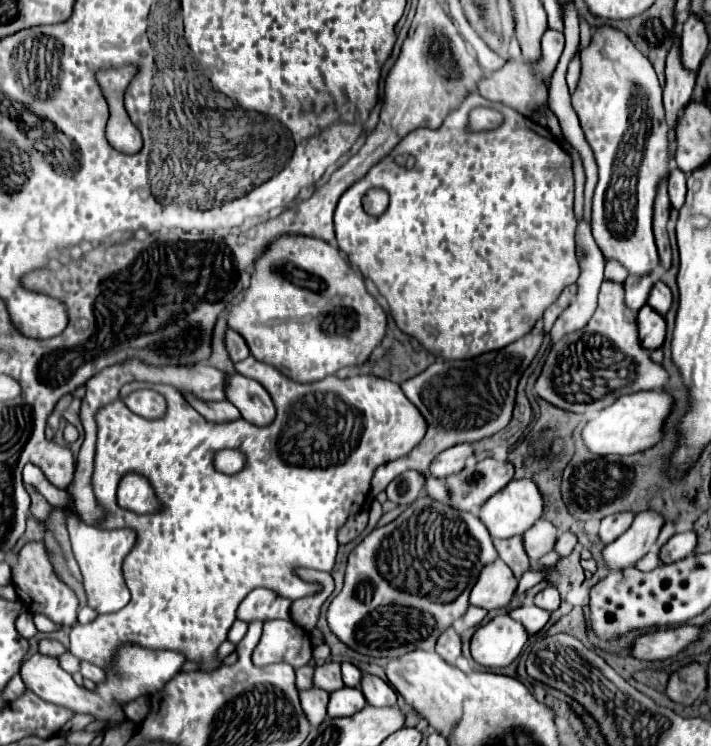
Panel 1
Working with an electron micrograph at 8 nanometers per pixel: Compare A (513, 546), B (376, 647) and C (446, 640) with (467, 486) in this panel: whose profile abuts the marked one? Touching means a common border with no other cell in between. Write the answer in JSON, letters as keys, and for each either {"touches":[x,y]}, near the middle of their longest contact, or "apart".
{"A":"apart","B":{"touches":[461,509]},"C":"apart"}

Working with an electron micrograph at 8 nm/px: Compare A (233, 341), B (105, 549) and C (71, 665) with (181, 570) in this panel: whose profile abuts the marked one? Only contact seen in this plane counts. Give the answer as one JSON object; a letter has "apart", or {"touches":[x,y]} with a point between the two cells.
{"A":{"touches":[242,360]},"B":{"touches":[123,564]},"C":{"touches":[75,656]}}

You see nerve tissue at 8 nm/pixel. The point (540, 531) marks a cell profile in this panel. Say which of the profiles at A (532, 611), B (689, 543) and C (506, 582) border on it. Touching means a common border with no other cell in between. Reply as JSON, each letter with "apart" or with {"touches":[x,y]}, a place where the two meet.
{"A":"apart","B":"apart","C":"apart"}

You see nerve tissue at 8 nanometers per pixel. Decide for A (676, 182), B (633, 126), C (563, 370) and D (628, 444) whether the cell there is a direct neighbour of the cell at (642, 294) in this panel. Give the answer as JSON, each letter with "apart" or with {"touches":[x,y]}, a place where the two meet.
{"A":"apart","B":{"touches":[641,274]},"C":{"touches":[626,302]},"D":"apart"}

